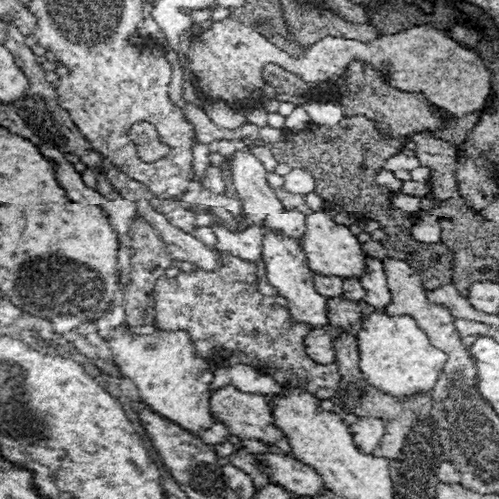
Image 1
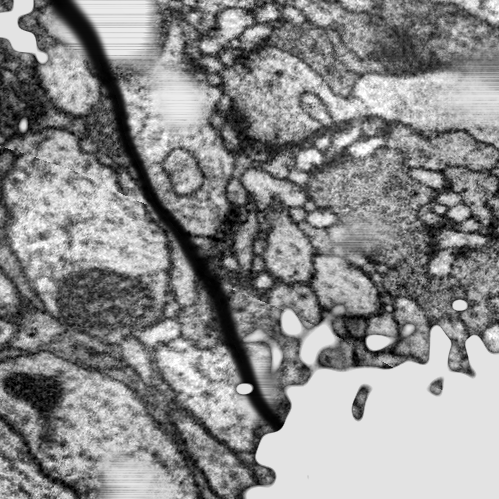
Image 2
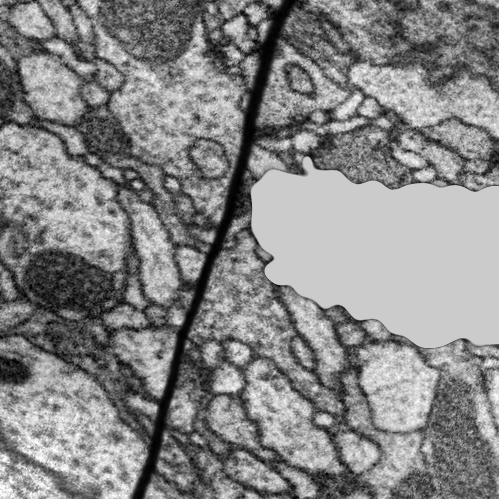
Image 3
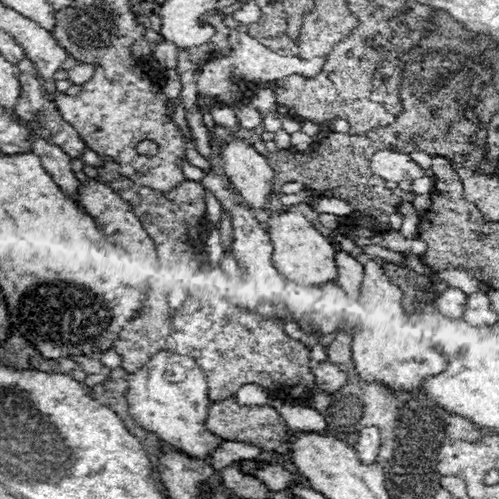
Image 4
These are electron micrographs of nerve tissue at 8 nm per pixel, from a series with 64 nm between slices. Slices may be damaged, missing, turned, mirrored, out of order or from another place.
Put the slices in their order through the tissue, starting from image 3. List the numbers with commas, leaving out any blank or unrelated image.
3, 2, 1, 4

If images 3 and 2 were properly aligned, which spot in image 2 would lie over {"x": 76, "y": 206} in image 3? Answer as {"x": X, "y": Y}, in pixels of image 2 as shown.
{"x": 106, "y": 217}

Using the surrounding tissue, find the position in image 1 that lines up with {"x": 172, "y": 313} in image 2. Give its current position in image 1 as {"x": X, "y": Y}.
{"x": 116, "y": 295}

